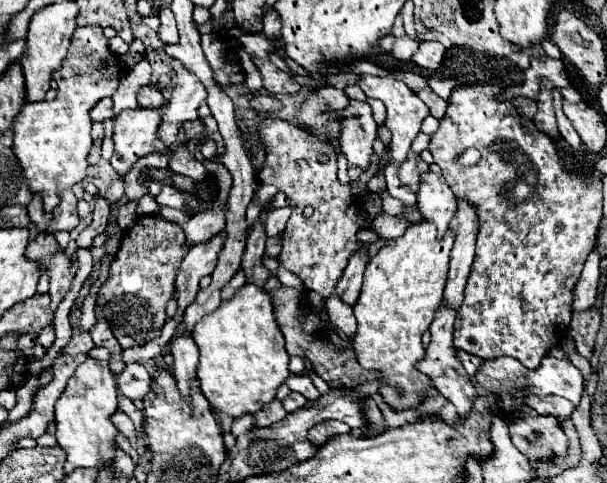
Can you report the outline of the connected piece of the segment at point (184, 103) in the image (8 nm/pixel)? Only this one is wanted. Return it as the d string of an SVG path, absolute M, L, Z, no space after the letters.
M172 60L170 68L174 70L178 80L172 88L168 104L162 108L162 122L158 130L158 138L166 146L172 146L178 140L182 122L196 120L198 106L206 100L206 90L194 74L190 74L178 60Z

